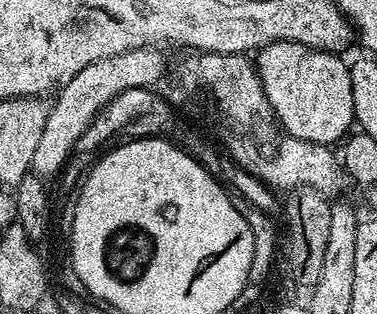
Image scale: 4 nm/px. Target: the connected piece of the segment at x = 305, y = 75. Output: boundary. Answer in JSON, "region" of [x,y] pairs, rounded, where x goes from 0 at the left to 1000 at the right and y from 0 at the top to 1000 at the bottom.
{"region":[[[721,134],[679,162],[676,207],[724,373],[772,439],[894,459],[939,398],[931,242],[912,182],[790,134]]]}

